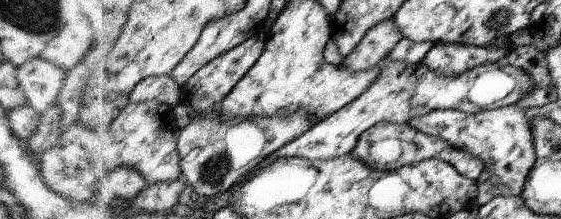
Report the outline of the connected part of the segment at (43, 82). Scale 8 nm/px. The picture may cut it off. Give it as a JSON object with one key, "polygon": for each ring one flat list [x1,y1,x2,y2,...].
{"polygon":[[40,57,29,59,16,70,16,79,27,105,43,114,57,103,64,79,69,77,59,67]]}

